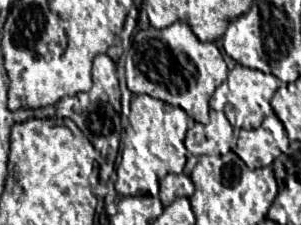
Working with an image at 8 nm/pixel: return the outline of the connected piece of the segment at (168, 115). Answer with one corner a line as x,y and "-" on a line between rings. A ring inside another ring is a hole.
134,95
129,115
121,112
121,124
129,125
122,133
121,163
117,167
115,189
119,195
159,195
159,181
169,173
182,173
187,161
184,145
189,117
183,109
171,107
147,95

